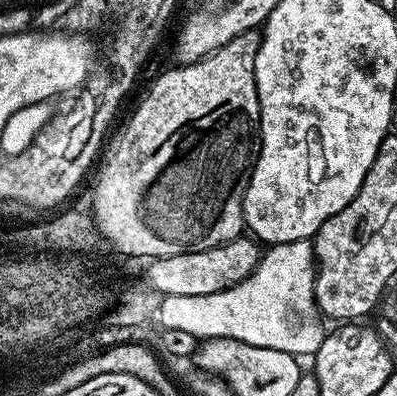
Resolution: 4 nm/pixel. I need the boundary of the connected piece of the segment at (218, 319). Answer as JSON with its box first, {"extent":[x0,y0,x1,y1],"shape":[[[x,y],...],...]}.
{"extent":[157,240,325,358],"shape":[[[311,240],[274,244],[261,255],[258,266],[237,286],[205,295],[163,297],[157,322],[165,330],[191,334],[198,340],[217,337],[281,350],[296,358],[313,356],[324,341],[325,318],[315,300],[315,258]]]}

